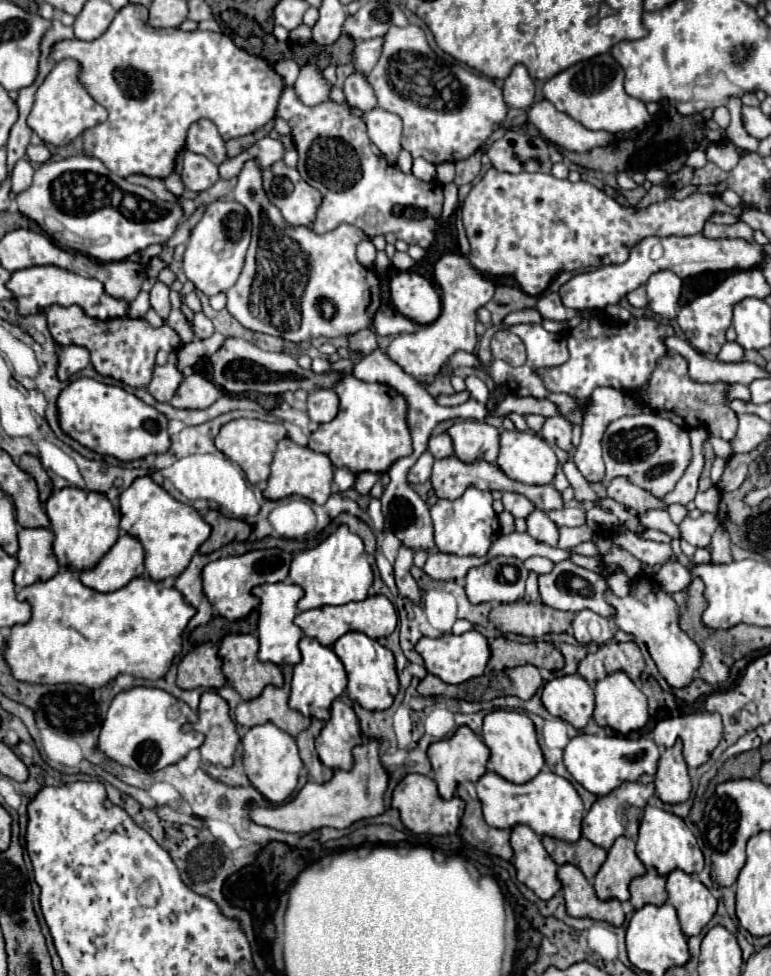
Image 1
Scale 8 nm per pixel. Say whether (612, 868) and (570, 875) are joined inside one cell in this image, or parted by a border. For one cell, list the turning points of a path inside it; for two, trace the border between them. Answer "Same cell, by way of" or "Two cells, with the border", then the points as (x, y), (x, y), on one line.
Two cells, with the border (592, 884), (596, 896), (600, 900), (610, 901), (616, 899), (622, 903)

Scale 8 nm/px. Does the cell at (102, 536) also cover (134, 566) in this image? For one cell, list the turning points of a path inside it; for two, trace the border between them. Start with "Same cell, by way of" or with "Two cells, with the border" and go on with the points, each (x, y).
Two cells, with the border (79, 573), (94, 568), (118, 541), (122, 532)

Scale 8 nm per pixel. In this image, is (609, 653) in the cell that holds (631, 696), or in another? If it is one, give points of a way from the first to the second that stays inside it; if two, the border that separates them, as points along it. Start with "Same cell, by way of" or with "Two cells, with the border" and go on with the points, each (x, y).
Two cells, with the border (593, 689), (600, 680), (603, 680), (606, 676), (608, 676), (608, 674), (613, 674), (614, 672), (625, 672), (635, 683), (639, 684)

